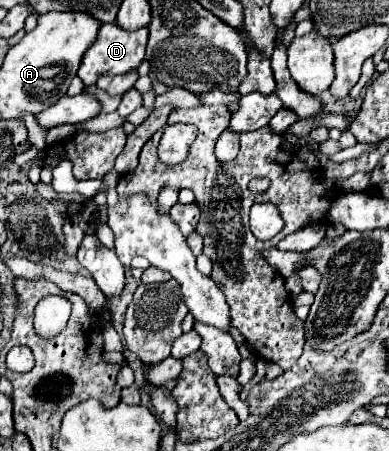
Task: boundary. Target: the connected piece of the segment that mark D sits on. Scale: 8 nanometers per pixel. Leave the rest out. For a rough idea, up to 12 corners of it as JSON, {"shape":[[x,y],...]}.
{"shape":[[101,25],[81,59],[85,86],[145,59],[147,27]]}

